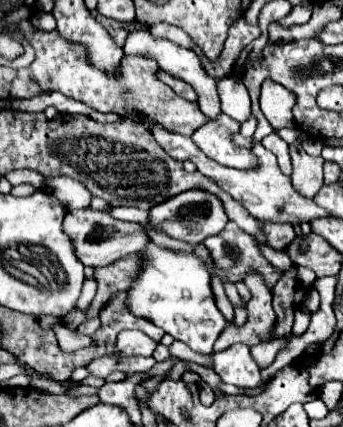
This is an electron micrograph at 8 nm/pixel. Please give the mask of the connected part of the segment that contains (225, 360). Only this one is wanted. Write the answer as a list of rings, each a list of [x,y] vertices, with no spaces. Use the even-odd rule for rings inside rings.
[[[230,345],[228,349],[214,355],[214,371],[224,383],[232,383],[244,389],[254,389],[262,385],[260,367],[250,357],[248,345]]]

